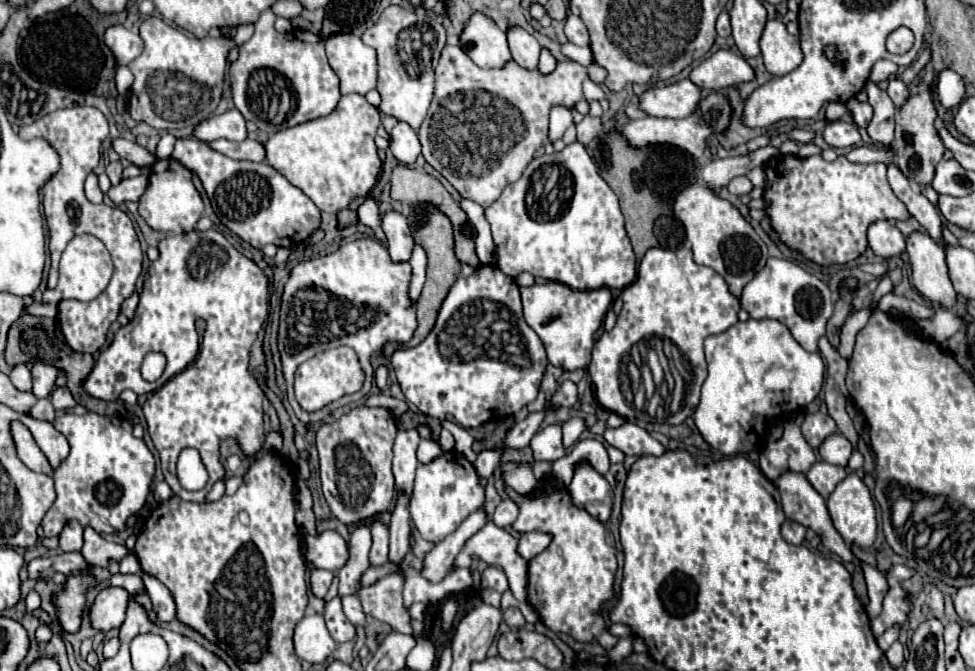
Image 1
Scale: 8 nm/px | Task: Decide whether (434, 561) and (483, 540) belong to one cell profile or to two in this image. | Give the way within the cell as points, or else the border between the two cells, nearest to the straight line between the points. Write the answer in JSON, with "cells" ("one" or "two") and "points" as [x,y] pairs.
{"cells":"two","points":[[456,570],[454,562],[465,542],[491,520]]}

